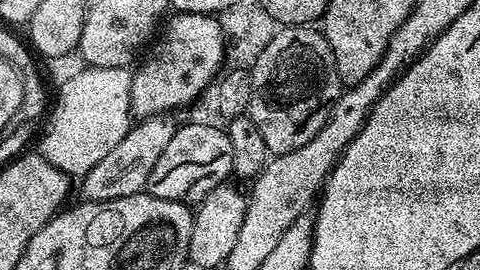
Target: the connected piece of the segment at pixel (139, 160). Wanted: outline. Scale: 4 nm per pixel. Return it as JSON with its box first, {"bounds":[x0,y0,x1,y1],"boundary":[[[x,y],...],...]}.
{"bounds":[82,114,177,202],"boundary":[[[158,114],[136,121],[125,140],[121,140],[121,144],[117,144],[117,148],[112,148],[106,156],[101,156],[88,174],[82,175],[82,197],[89,202],[104,202],[140,193],[147,185],[149,172],[153,172],[153,164],[157,164],[169,140],[173,140],[177,129],[177,122],[173,119],[166,114]]]}

